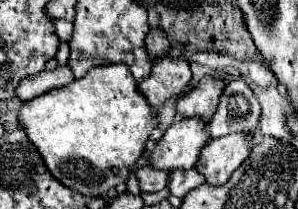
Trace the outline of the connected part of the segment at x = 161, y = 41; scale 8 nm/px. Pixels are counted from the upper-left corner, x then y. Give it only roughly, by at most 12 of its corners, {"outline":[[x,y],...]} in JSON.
{"outline":[[151,28],[145,36],[147,52],[169,54],[171,46],[161,28]]}

